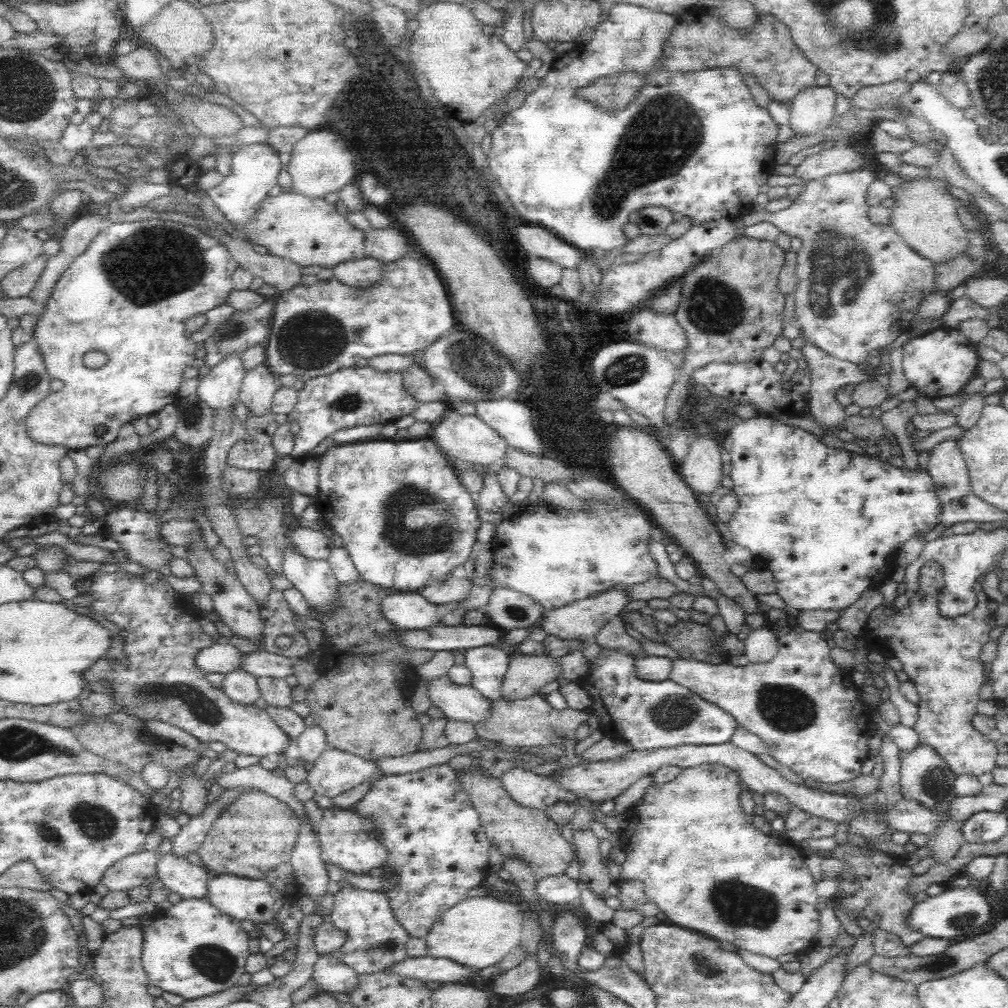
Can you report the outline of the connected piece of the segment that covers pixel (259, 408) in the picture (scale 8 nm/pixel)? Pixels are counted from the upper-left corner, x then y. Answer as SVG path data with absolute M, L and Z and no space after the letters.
M266 362L246 372L239 389L239 400L250 413L261 416L271 412L271 403L277 389L274 379Z

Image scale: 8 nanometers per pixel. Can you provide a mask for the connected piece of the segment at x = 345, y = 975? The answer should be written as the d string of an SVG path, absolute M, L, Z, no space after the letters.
M326 954L316 962L312 985L332 994L349 994L359 985L359 976L352 968Z

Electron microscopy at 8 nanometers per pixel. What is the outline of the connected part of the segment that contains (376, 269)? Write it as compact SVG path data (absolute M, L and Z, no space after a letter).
M372 257L344 260L334 264L333 272L333 276L348 286L368 288L374 282L378 282L378 278L382 278L382 263Z

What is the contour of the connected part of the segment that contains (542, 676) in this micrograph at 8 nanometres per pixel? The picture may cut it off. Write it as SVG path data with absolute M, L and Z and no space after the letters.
M513 651L500 686L500 698L513 701L534 696L542 686L556 681L559 670L559 661L555 657Z

